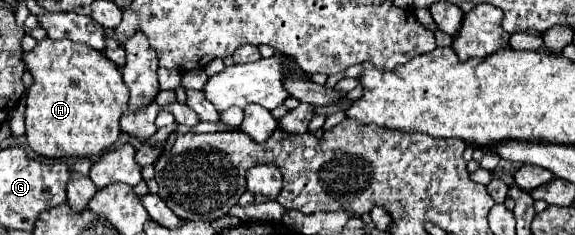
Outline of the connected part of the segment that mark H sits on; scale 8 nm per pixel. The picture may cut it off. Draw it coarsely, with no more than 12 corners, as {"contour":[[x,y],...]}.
{"contour":[[41,40],[25,136],[45,158],[119,140],[129,90],[103,52]]}

